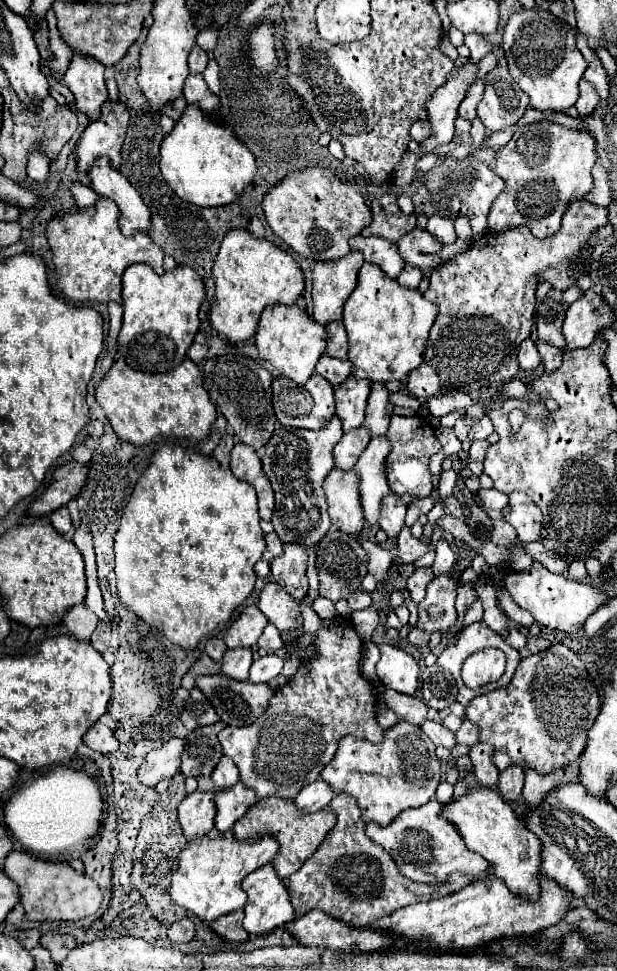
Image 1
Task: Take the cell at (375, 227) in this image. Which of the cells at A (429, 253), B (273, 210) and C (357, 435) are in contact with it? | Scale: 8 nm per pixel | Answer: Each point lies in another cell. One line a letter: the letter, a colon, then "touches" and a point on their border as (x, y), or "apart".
A: touches (405, 233)
B: touches (369, 223)
C: apart

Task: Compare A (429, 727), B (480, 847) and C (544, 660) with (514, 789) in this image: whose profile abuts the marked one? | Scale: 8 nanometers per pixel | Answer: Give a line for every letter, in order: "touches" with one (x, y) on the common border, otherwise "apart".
A: apart
B: touches (501, 796)
C: touches (511, 765)

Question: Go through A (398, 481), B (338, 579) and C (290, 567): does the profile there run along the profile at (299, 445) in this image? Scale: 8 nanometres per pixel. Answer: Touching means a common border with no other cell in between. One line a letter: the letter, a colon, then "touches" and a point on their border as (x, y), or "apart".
A: apart
B: touches (324, 534)
C: touches (297, 542)

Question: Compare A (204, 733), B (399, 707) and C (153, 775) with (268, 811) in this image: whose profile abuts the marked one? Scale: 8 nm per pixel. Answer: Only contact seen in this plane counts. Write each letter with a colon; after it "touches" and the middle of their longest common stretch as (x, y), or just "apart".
A: apart
B: apart
C: apart

